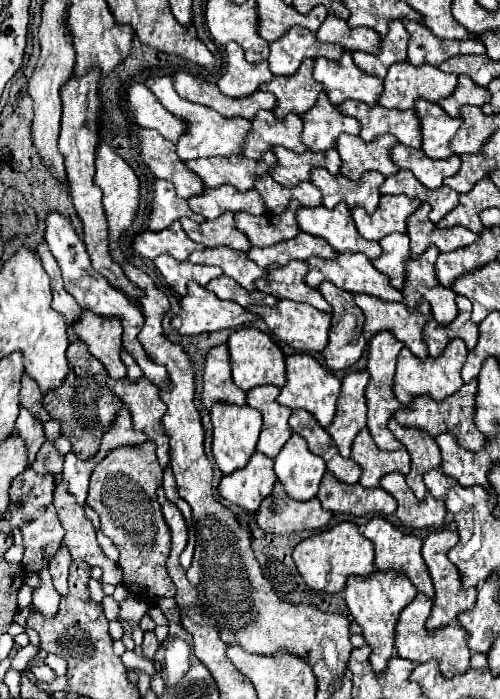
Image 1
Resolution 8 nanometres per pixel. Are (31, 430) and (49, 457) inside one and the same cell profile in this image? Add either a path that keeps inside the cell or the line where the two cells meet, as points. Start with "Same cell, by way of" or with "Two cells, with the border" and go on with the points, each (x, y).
Two cells, with the border (31, 467), (32, 463), (34, 463), (34, 461), (36, 460), (36, 455), (38, 454), (40, 447), (42, 447), (42, 445), (47, 440)

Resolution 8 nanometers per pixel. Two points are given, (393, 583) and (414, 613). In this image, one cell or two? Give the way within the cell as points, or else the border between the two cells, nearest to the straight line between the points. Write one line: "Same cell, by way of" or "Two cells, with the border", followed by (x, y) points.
Two cells, with the border (395, 654), (395, 628), (396, 623), (398, 622), (398, 617), (400, 616), (400, 613), (414, 600), (414, 597), (416, 597), (416, 595), (419, 592)

